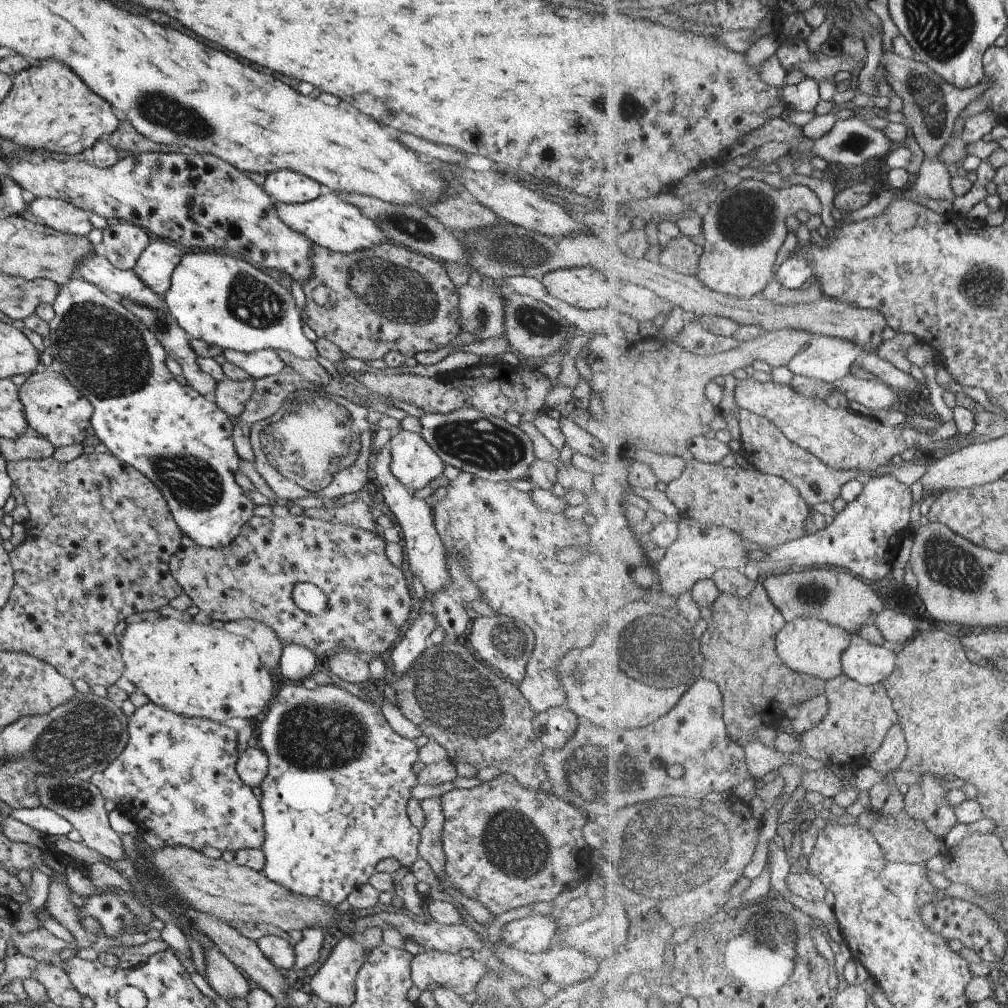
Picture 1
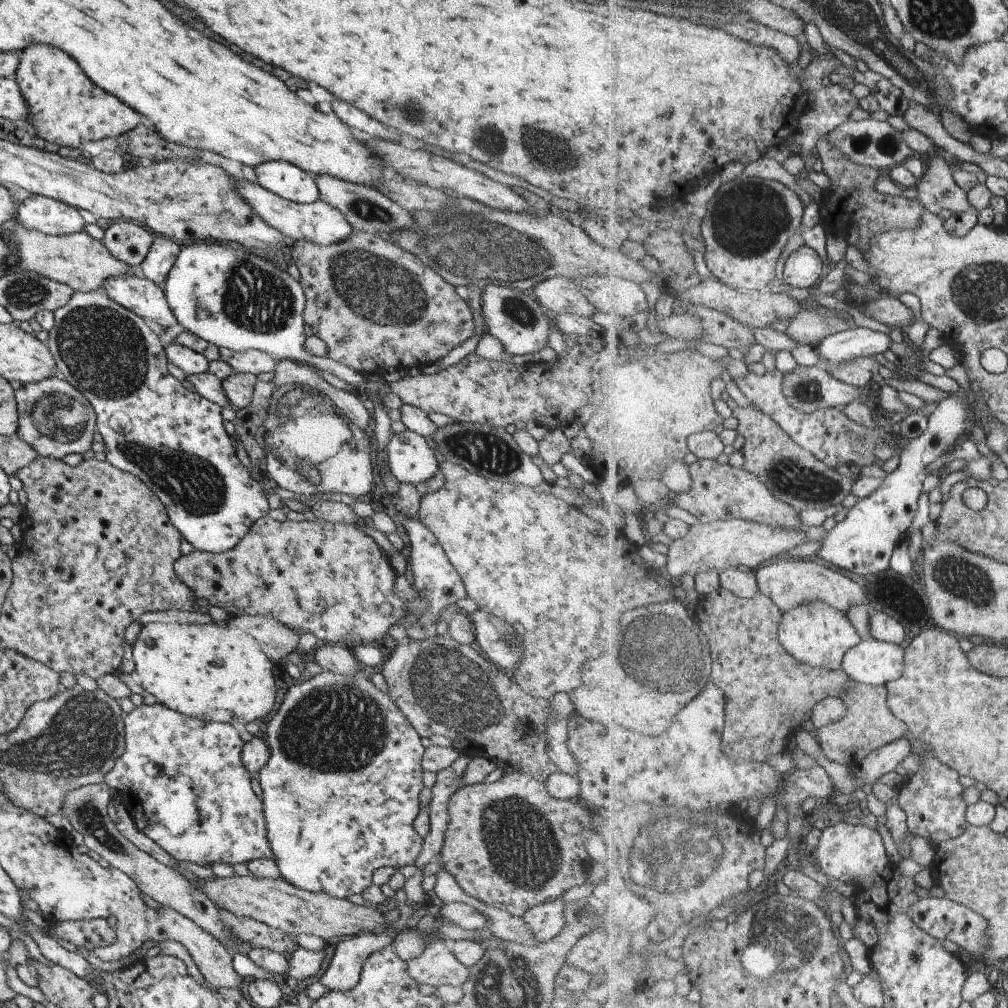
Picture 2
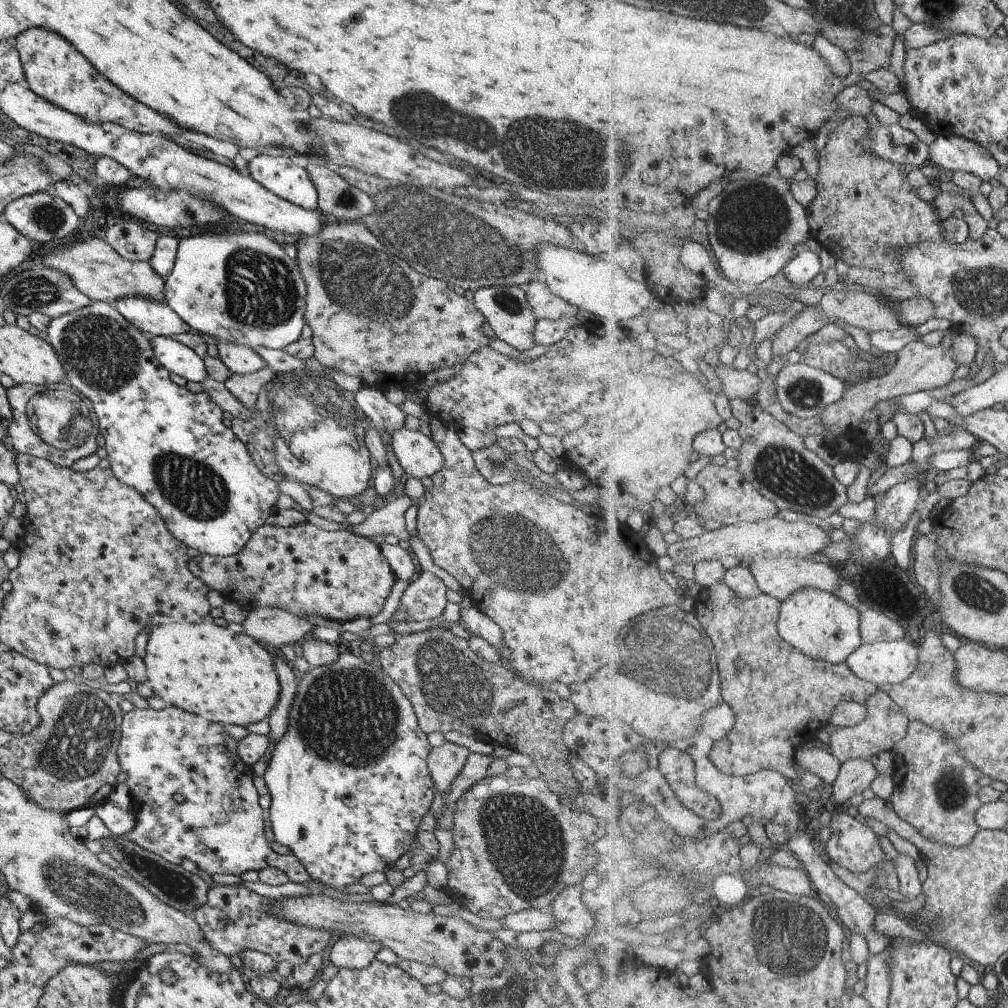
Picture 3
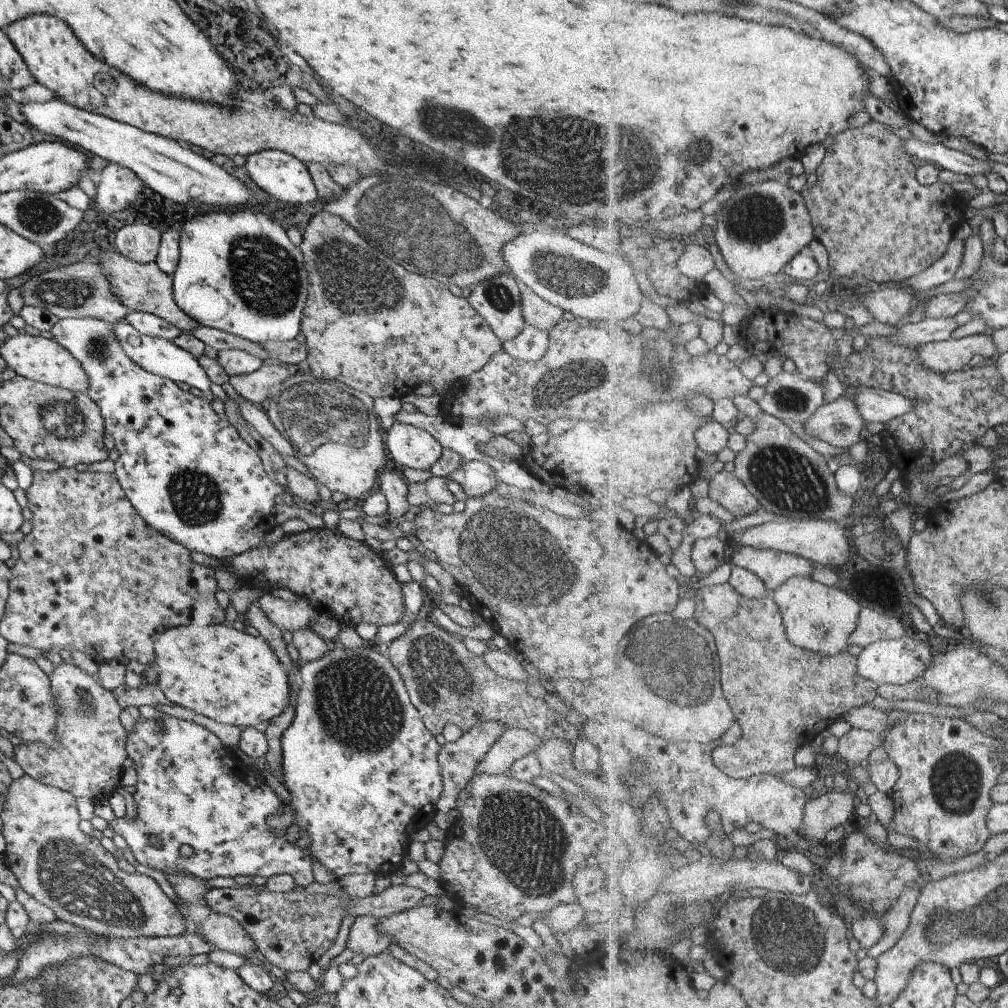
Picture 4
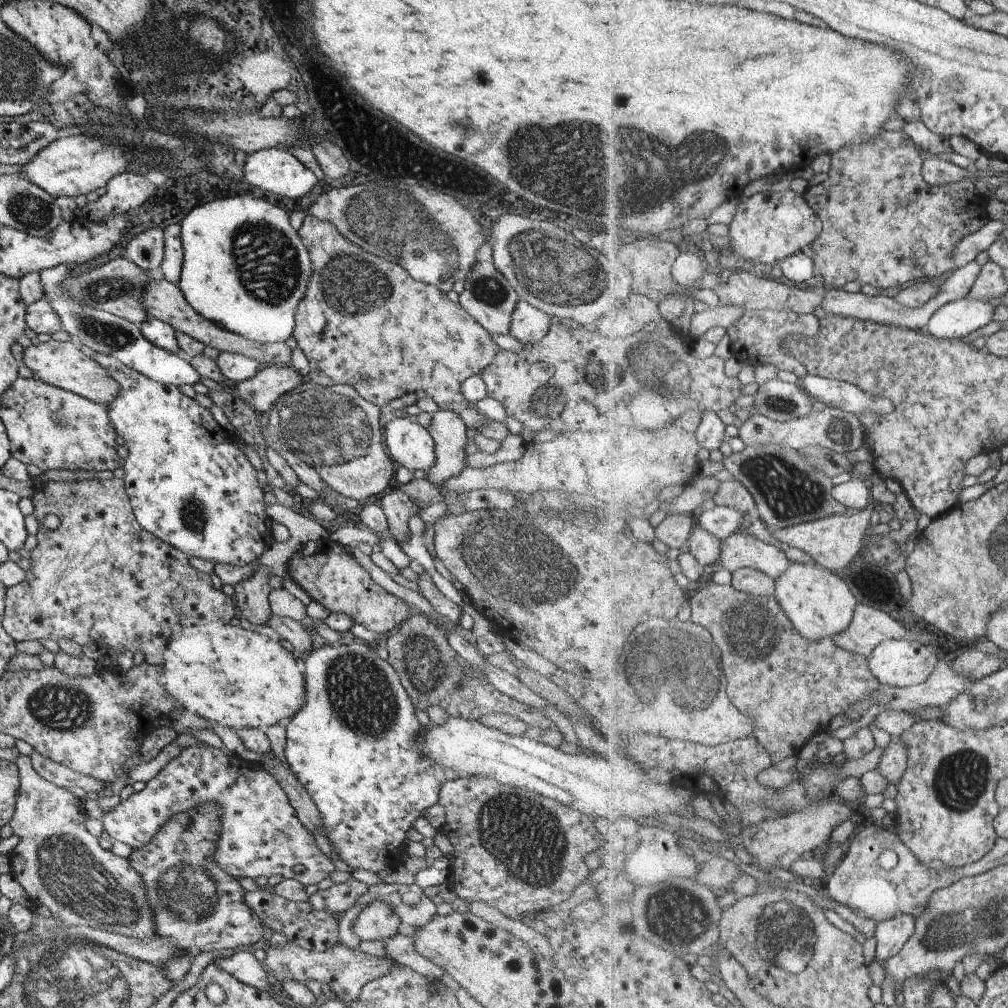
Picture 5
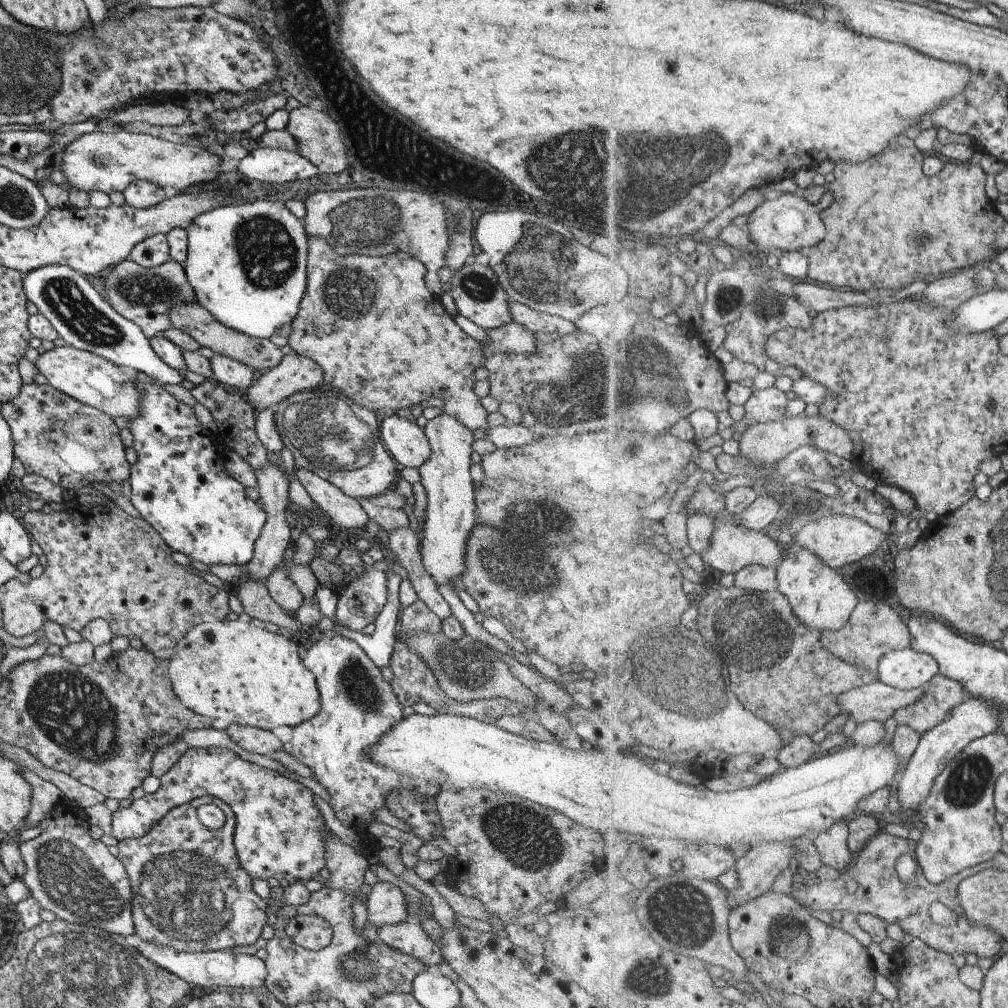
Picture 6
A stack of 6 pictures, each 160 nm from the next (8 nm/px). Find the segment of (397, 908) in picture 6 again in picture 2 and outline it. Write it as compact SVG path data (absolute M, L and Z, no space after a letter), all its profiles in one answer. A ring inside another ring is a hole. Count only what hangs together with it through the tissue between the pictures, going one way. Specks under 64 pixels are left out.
M402 887L396 890L394 896L395 898L397 898L399 918L397 919L397 921L393 921L390 924L390 929L388 929L386 932L366 932L359 935L350 936L349 938L347 938L347 940L343 940L343 942L339 942L337 946L335 946L335 952L333 952L331 962L329 962L327 970L325 970L321 978L319 978L318 980L321 985L323 985L328 991L337 990L337 992L347 992L347 990L355 988L357 982L360 980L360 973L364 961L371 954L373 954L373 952L378 952L379 950L382 950L386 945L390 946L396 935L399 934L400 931L408 928L406 921L411 916L414 908L407 905L407 898L405 898L405 893Z

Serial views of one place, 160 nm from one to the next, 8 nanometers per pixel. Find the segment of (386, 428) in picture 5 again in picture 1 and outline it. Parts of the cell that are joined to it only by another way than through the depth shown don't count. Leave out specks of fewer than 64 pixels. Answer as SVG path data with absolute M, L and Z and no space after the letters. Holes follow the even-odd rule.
M399 428L387 442L391 452L391 475L407 490L415 492L442 476L445 464L417 433Z

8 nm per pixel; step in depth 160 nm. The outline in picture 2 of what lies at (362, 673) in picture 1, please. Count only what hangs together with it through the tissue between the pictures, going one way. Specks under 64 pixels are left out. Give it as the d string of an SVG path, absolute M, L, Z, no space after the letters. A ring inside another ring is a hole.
M319 644L309 658L319 668L337 675L357 674L363 669L350 648L339 648L335 644Z

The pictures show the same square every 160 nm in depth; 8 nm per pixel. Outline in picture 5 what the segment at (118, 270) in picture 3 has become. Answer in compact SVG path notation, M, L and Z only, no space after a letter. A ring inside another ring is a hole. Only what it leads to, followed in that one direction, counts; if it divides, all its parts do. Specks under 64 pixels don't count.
M165 279L148 280L142 292L142 305L146 310L147 317L160 320L172 326L175 331L190 336L197 342L203 343L204 346L216 348L221 353L223 351L237 353L257 361L261 366L290 364L289 355L291 349L284 343L258 343L257 341L243 338L238 334L230 333L219 325L214 325L211 321L197 314L197 312L189 306L189 303L181 294L179 287L174 286L174 284L167 282Z

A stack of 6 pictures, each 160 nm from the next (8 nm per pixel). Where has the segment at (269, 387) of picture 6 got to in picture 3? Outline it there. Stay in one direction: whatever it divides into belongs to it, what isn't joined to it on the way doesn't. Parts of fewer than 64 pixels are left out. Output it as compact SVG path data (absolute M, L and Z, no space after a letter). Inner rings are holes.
M268 367L247 374L230 374L224 381L225 389L243 404L243 406L252 409L257 400L257 394L263 386L268 386L274 379L275 373Z

